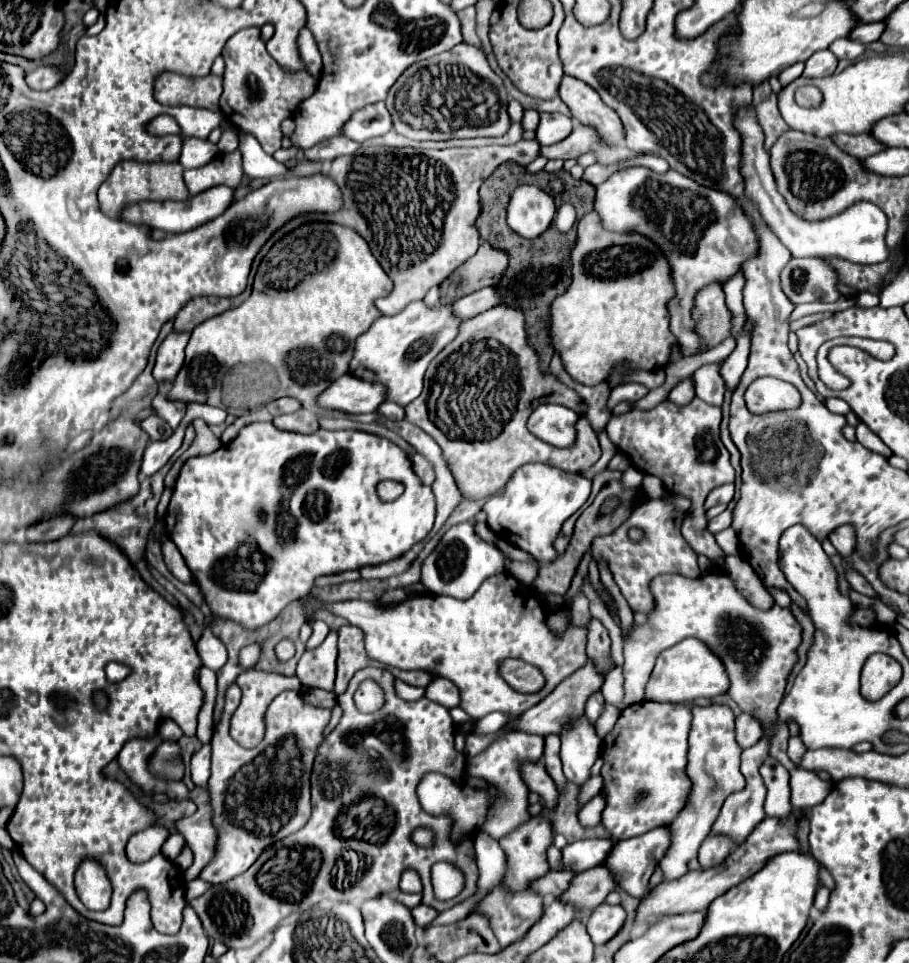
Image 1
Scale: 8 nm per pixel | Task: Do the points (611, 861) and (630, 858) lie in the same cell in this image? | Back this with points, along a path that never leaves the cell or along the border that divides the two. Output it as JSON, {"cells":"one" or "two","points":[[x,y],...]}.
{"cells":"one","points":[[620,858]]}

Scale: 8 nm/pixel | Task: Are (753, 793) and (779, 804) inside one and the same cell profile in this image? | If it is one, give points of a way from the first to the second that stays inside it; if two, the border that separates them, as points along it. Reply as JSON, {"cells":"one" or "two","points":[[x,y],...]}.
{"cells":"two","points":[[767,817],[764,810],[767,788],[761,779],[759,769],[761,761],[764,761],[765,757],[769,755]]}

